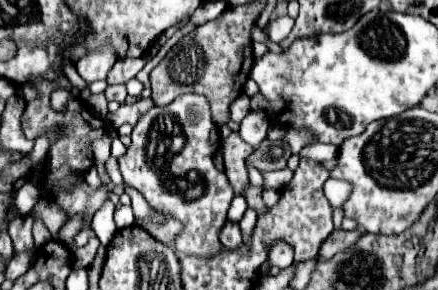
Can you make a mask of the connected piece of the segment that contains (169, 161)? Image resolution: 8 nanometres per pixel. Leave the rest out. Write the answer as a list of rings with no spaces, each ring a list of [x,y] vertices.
[[[184,94],[184,96],[178,96],[168,106],[150,108],[134,126],[130,148],[126,150],[126,154],[118,158],[118,166],[124,176],[124,182],[136,188],[148,200],[152,208],[164,210],[184,224],[184,232],[176,238],[178,252],[196,254],[196,256],[212,256],[222,246],[218,240],[218,232],[222,224],[226,222],[226,212],[234,198],[234,192],[226,174],[214,168],[212,158],[218,150],[220,150],[220,138],[218,138],[216,124],[210,118],[208,100],[198,94]]]

